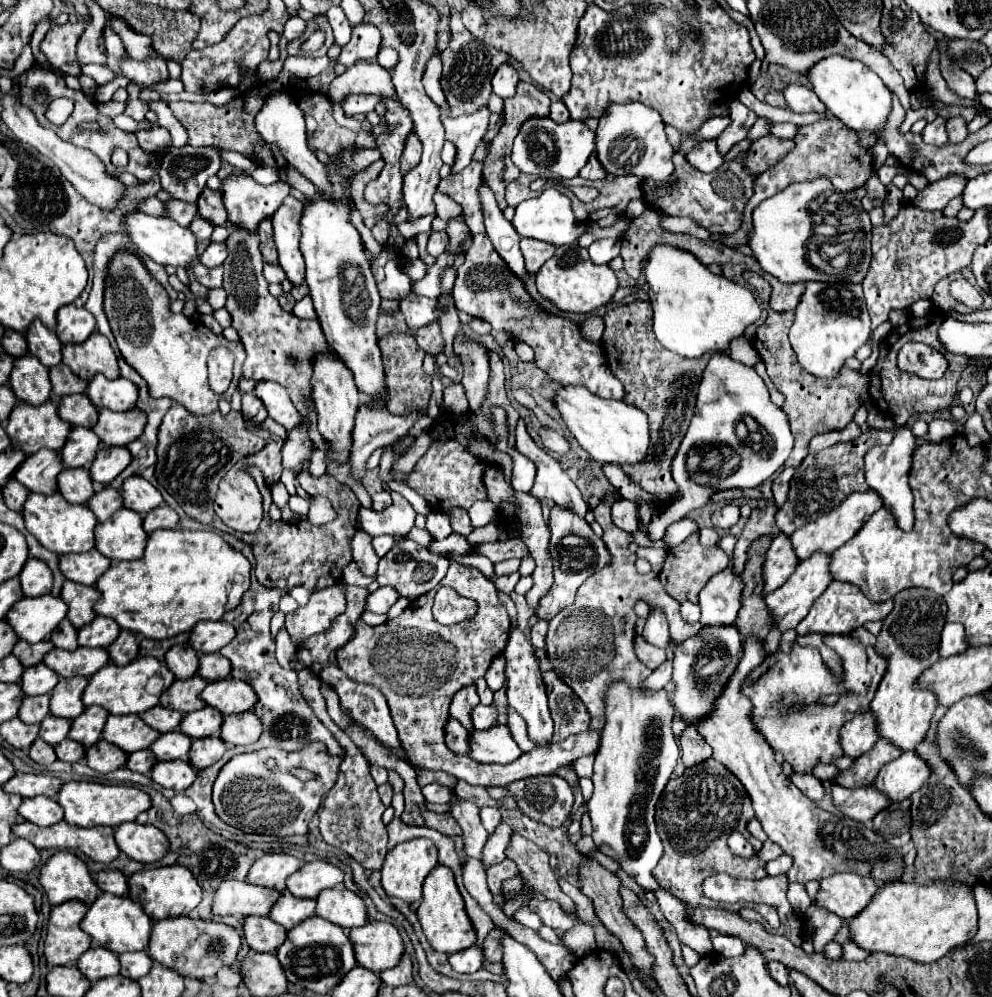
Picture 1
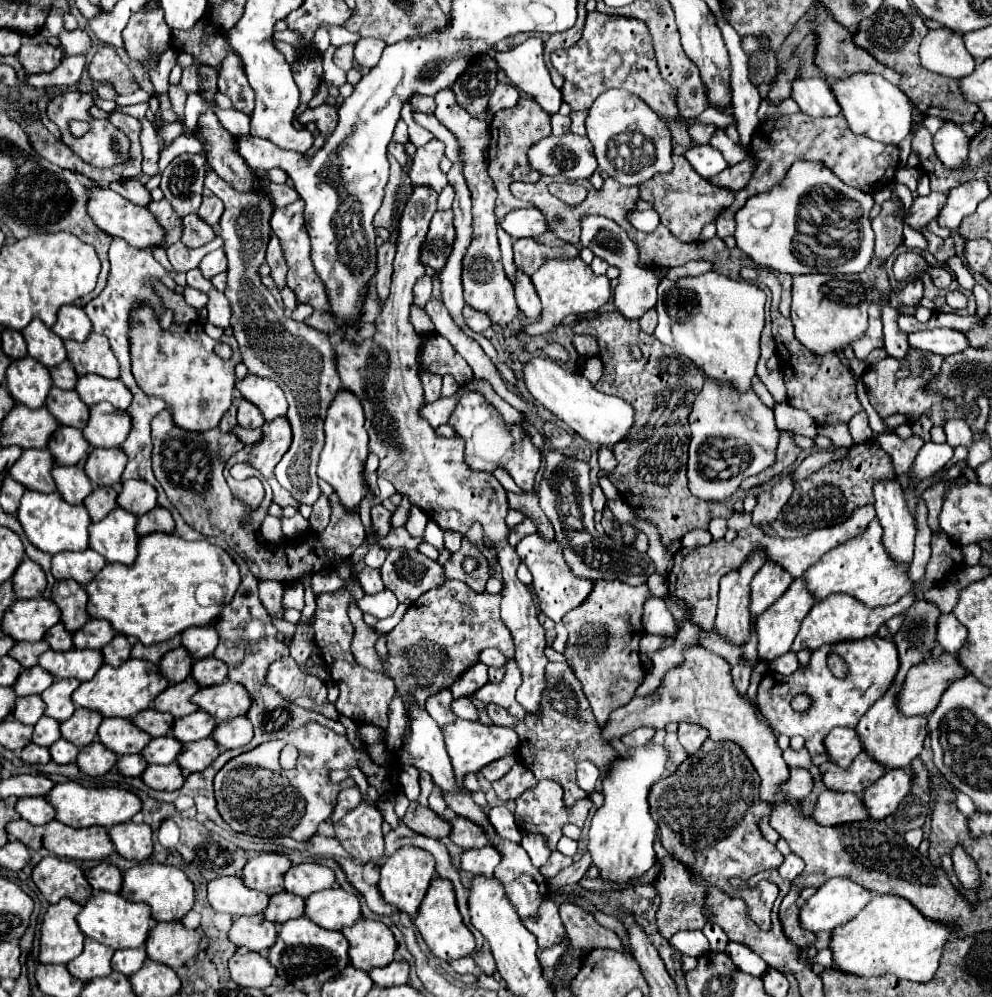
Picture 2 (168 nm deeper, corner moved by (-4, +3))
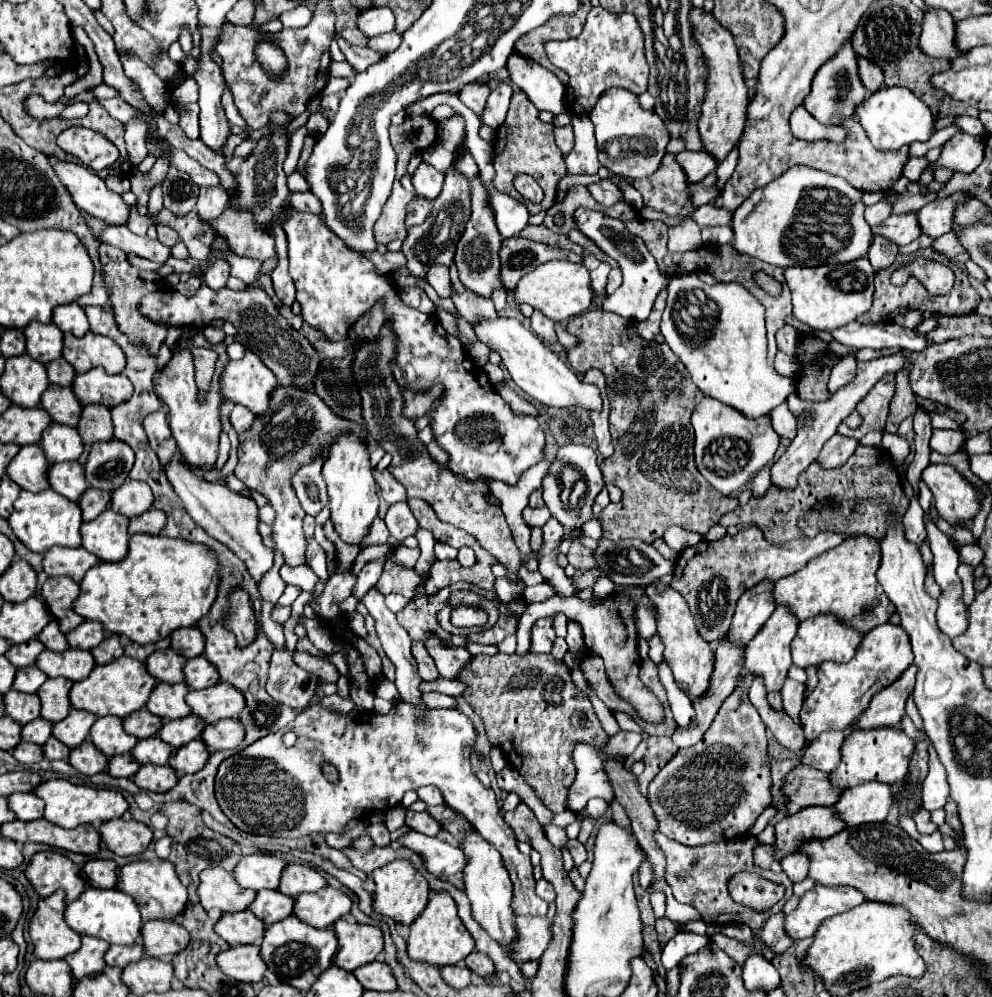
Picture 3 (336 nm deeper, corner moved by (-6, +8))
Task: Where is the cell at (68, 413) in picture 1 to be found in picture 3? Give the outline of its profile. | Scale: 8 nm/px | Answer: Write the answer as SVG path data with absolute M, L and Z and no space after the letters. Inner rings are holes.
M51 384L43 392L41 408L51 416L53 422L67 424L67 426L77 426L81 416L81 404L71 392L71 388L63 388L55 384Z

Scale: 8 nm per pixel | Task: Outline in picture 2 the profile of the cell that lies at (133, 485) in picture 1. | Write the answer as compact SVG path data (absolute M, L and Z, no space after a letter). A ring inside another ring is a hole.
M139 479L123 481L117 503L121 509L141 517L141 515L149 513L153 507L157 507L157 489L143 479L141 481Z

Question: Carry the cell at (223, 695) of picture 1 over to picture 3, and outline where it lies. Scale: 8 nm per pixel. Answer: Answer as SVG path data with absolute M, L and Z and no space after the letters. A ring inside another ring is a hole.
M219 682L205 690L191 690L187 694L187 704L205 724L213 724L217 720L237 716L245 706L245 696L231 684Z

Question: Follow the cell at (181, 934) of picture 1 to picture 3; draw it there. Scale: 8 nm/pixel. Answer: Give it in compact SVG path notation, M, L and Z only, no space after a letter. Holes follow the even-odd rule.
M165 920L145 922L141 928L141 936L143 936L145 954L155 956L155 958L177 954L189 942L189 934L183 926L175 922L165 922Z

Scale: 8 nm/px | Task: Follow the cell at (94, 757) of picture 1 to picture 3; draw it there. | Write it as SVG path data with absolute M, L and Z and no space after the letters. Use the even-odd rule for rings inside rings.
M85 740L81 746L73 748L71 754L69 754L69 764L85 774L85 776L93 776L93 774L99 774L99 772L105 772L107 770L107 758L103 752L99 752L89 740Z

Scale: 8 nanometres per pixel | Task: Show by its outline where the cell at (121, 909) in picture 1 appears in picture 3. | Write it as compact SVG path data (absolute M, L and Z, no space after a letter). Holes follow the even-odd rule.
M87 888L75 902L67 904L65 908L65 922L77 934L87 934L101 938L109 944L137 944L141 940L141 914L131 896L119 890L101 890L101 888Z

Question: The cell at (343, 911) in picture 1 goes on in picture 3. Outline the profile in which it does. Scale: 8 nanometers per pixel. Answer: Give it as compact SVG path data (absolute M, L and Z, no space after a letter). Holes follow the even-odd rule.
M331 886L321 888L319 892L295 896L293 914L315 928L327 928L335 920L343 918L351 910L351 898Z

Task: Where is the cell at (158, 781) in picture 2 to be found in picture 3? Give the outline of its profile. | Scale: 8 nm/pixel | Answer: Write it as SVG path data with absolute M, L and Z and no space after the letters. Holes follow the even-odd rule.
M141 766L139 772L133 776L133 782L151 792L167 792L177 784L177 772L171 770L169 766Z

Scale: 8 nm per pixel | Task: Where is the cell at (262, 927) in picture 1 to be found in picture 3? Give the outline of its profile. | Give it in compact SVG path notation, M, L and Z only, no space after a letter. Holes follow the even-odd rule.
M249 910L239 914L223 914L215 924L215 932L225 938L229 946L237 944L261 944L265 924L259 922Z

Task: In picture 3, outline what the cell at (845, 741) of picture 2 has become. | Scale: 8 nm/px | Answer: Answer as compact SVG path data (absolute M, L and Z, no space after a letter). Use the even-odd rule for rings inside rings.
M829 730L819 734L819 738L815 738L815 742L809 742L801 754L801 764L813 766L821 772L831 772L835 770L835 766L839 766L839 758L841 758L841 744L843 744L843 732L837 730Z

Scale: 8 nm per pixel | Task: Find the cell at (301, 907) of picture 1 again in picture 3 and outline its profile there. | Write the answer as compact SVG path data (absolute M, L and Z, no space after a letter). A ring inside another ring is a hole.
M259 890L255 896L255 902L249 906L249 910L263 922L263 924L275 924L293 912L293 900L279 890Z

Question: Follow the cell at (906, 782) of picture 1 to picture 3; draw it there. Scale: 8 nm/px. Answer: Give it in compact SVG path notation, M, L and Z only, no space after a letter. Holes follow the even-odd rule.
M867 782L845 790L835 802L835 812L845 822L845 828L859 824L883 822L893 806L891 786L881 782Z

